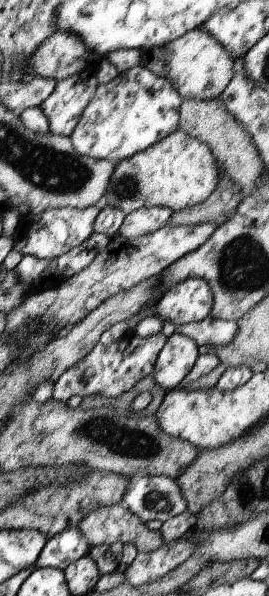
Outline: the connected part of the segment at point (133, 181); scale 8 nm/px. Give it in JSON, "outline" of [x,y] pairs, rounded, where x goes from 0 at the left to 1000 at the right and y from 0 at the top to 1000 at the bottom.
{"outline":[[[658,216],[494,265],[439,272],[379,346],[435,347],[461,359],[576,346],[673,354],[762,337],[807,317],[818,287],[822,280],[777,242]]]}

